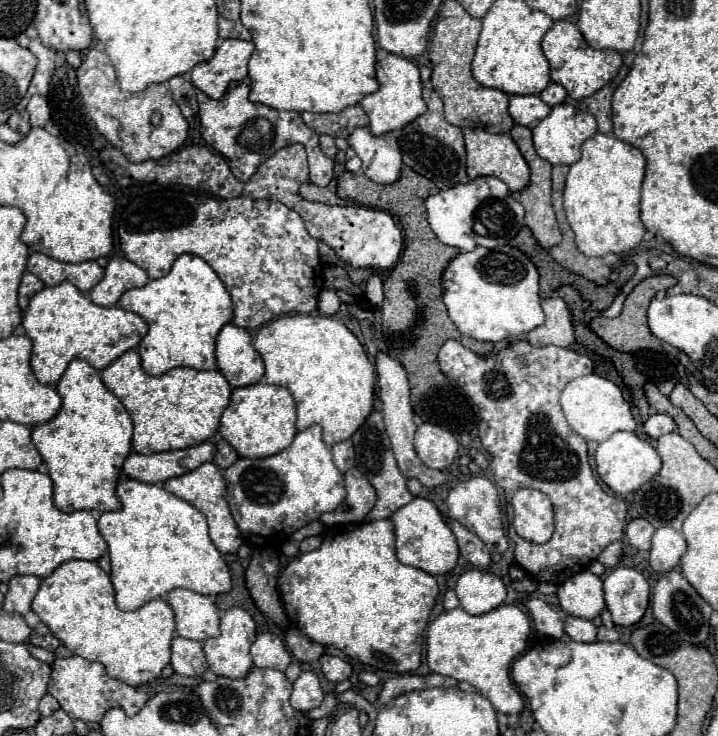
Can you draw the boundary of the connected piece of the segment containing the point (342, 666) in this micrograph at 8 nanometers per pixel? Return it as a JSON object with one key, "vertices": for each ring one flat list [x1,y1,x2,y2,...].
{"vertices":[[324,654,320,658,320,664,322,664,322,674,328,682,342,682,346,678,350,678,352,674,352,668,346,660,338,658,338,656,330,656,330,654]]}

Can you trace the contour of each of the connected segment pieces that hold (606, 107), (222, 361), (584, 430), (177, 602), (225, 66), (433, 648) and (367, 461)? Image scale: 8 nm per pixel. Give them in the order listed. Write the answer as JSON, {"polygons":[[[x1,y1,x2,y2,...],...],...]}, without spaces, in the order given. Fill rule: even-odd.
{"polygons":[[[604,86,602,90,598,90,596,94,588,96,584,100,586,104,586,110,590,114,594,114,596,122,598,122,598,132,602,134,610,134,612,132,612,110,610,110,610,102,612,102,612,94,614,94,614,88,612,86]],[[226,324,220,330,216,340,216,360,232,388,256,384,264,376,264,362,254,348,248,330,236,324]],[[586,374,586,376,580,376,580,378,572,380,562,390,560,404,562,404,564,416,566,416,568,424,570,424,570,428,576,434,580,434,582,438,586,438,586,440,604,442,614,432,634,430,636,428,636,422,632,418,628,402,622,396,622,390,614,382,610,382,610,380,606,380,606,378,598,376,598,374]],[[176,588,166,596,176,616,176,630,182,638,206,640,220,634,220,614,216,604,198,592]],[[222,40,212,60,194,66,192,82,206,96,218,100,230,82,248,76,248,58,254,44,246,40]],[[500,604,498,608,472,616,460,606,442,612,427,629,426,660,431,672,452,676,456,680,470,682,480,694,484,694,492,706,502,714,520,714,524,700,510,680,510,664,524,652,530,634,530,618,514,604]],[[372,410,372,414,366,418,366,422,356,430,356,434,350,438,356,450,356,468,368,478,368,482,376,490,376,504,374,508,366,514,366,520,380,520,380,518,390,518,394,510,400,506,408,504,414,496,406,488,406,478,400,474,396,458,390,448,390,438,384,430,384,420,380,410]]]}

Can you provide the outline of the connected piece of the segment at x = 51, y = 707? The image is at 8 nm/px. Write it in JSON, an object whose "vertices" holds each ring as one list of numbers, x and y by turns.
{"vertices":[[46,694,46,696,40,700,40,714,42,714,42,716,54,714,58,708,60,708,58,700,56,700,54,696,50,696,50,694]]}

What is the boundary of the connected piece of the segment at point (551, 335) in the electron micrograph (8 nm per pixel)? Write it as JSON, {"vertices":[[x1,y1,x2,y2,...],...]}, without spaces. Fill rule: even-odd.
{"vertices":[[550,296,542,300,542,310,546,314,546,322,528,332,526,340,532,346,570,346,574,342,574,328,566,302,560,296]]}

